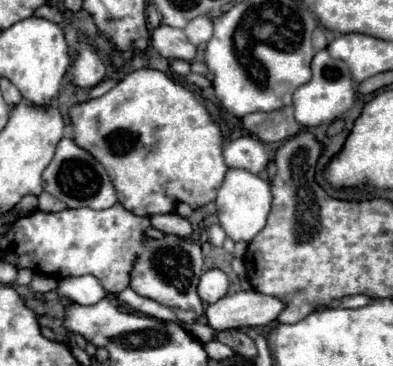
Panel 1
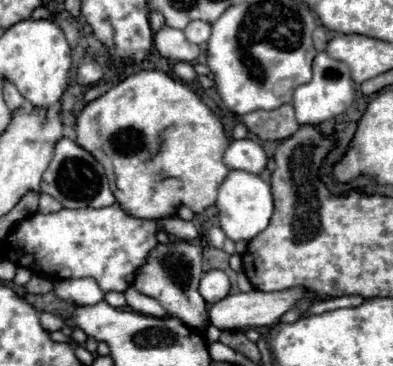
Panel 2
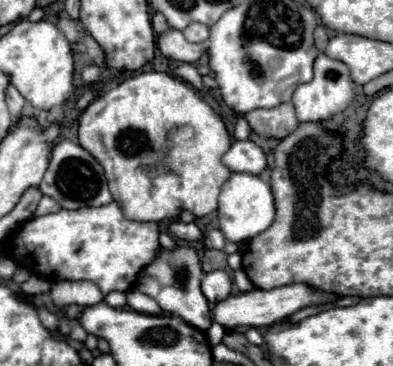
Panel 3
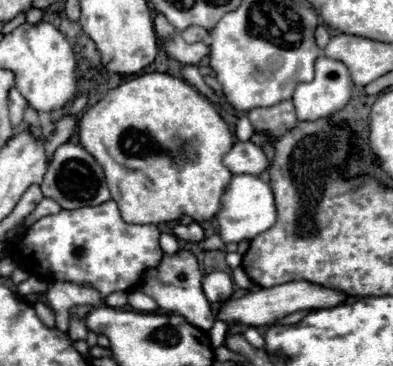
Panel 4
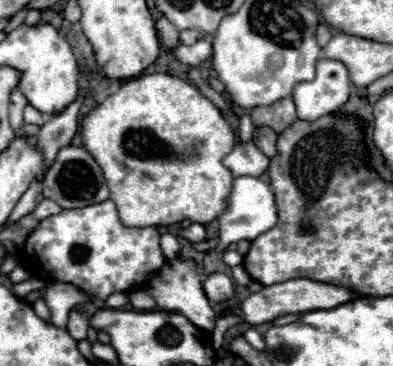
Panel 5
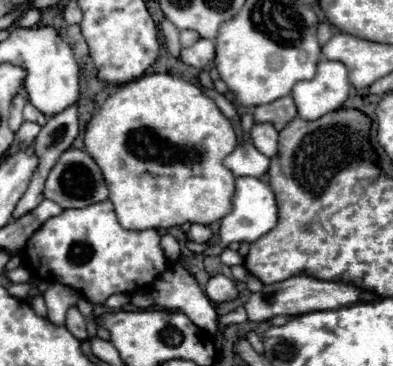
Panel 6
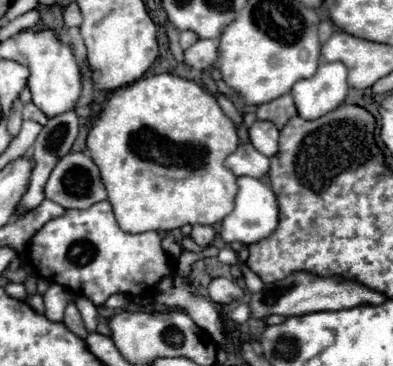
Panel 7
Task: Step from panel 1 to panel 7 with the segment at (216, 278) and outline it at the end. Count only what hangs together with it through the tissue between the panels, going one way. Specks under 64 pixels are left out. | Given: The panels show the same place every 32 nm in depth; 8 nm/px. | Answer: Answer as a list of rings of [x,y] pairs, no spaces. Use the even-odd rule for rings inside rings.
[[[218,276],[218,278],[212,278],[212,282],[208,284],[208,296],[216,304],[230,304],[242,298],[242,288],[236,284],[236,280]]]

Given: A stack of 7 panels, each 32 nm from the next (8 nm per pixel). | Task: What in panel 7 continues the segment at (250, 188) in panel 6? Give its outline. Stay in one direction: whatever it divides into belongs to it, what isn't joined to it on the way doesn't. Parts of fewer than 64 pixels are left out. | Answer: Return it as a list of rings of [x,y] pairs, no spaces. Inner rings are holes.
[[[240,176],[238,194],[234,198],[234,210],[222,220],[222,228],[220,228],[222,240],[226,244],[230,244],[230,242],[254,244],[256,240],[270,236],[276,230],[276,224],[278,224],[278,204],[276,204],[276,196],[274,196],[272,188],[262,184],[258,178]]]

